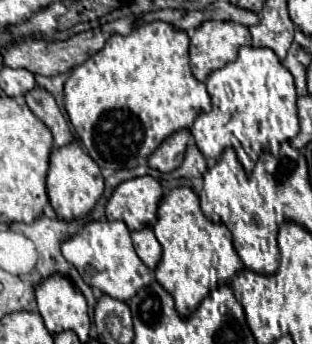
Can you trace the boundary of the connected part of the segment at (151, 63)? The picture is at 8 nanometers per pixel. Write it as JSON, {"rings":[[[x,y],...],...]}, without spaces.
{"rings":[[[136,19],[136,25],[128,35],[114,33],[98,53],[90,55],[82,65],[72,69],[64,83],[64,107],[82,145],[100,167],[124,169],[144,165],[150,153],[170,133],[182,127],[190,127],[200,111],[212,109],[206,85],[190,71],[188,47],[188,33],[174,27],[172,23],[148,23],[144,19]]]}

